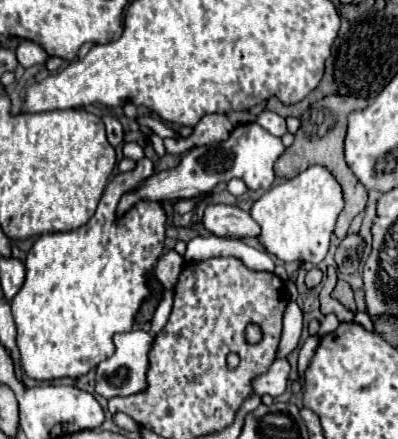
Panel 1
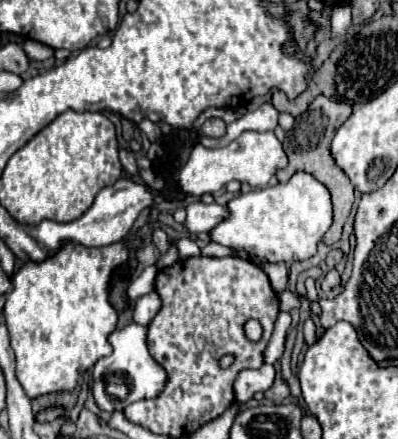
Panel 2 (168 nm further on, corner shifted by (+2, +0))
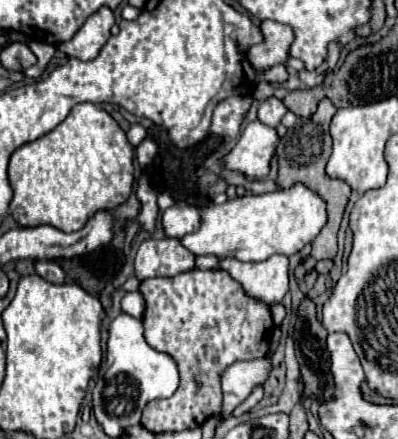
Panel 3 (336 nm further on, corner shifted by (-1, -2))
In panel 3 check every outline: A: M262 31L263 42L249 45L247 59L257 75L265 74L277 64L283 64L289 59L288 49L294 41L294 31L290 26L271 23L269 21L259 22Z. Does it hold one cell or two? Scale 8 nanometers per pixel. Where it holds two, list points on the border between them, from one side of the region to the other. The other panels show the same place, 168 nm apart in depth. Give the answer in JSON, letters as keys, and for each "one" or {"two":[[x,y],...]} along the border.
{"A":"one"}

